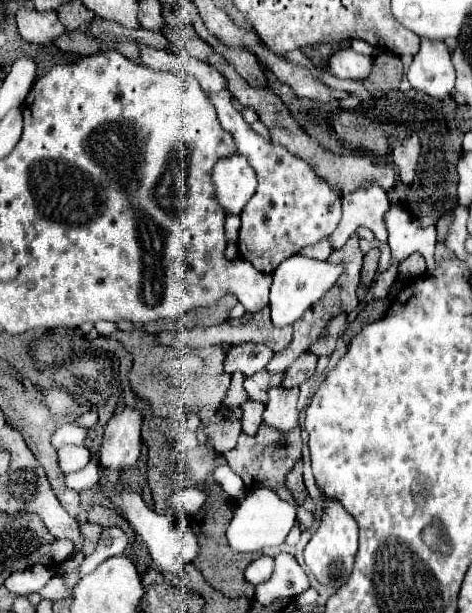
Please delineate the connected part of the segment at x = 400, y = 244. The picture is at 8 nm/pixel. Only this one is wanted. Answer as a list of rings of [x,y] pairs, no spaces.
[[[391,207],[387,213],[387,229],[389,229],[389,247],[393,261],[399,265],[403,259],[407,259],[411,253],[421,253],[427,259],[427,271],[433,271],[435,267],[435,243],[437,233],[435,227],[419,227],[417,221],[411,217],[409,211]]]

